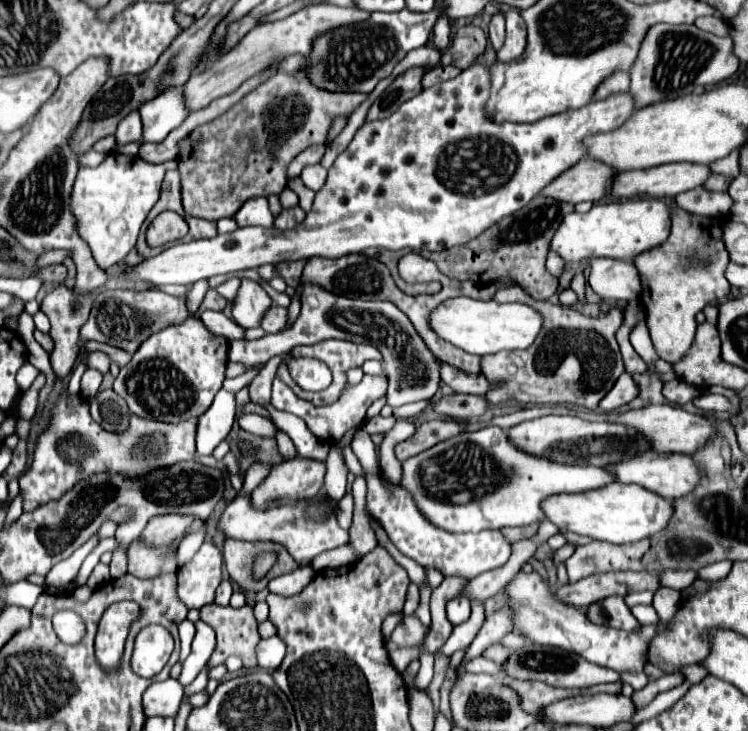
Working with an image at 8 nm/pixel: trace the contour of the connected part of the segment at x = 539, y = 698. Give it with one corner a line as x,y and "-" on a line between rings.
503,677
503,683
519,693
523,709
531,713
543,711
547,705
557,703
565,697
575,697
575,689
555,689
543,681
517,681
513,677

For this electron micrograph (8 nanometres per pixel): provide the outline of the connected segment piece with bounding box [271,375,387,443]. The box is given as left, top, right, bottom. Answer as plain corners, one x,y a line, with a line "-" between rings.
363,375
361,383
357,385
345,385
345,389
341,391
341,397
339,401
327,405
327,407
315,407
311,405
309,401
303,401
299,399
281,379
273,379
273,393
271,393
271,405
279,411
287,411
287,413
293,413
297,417
301,417
309,431
321,439
321,441
329,441
329,443
335,443
339,441
347,431
351,431
353,427
361,427
363,421
365,421
365,415
367,415
367,409
371,407
371,403
381,397
385,393
385,387
387,387
387,381
381,379
381,377
373,377
373,375

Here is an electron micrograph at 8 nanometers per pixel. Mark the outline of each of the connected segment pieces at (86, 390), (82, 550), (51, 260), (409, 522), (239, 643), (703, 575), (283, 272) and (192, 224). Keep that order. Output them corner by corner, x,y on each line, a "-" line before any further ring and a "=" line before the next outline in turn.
87,369
83,373
83,379
81,379
81,395
85,397
95,397
99,393
99,387
101,387
101,379
103,375
95,369
=
93,535
83,547
79,547
79,549
71,555
71,559
65,559
63,563
57,563
57,565
47,573
47,577
45,577
45,589
69,585
69,583
75,579
75,575
77,575
81,563
85,561
85,557
87,557
97,545
99,545
99,535
=
49,251
47,255
41,255
39,257
39,267
47,267
47,265
59,265
59,263
63,263
67,257
63,255
63,251
=
359,429
351,443
353,453
357,455
365,479
367,479
367,513
375,517
381,527
387,531
393,545
421,567
435,567
443,575
461,575
467,579
477,577
483,571
501,567
511,555
511,543
503,537
501,531
481,531
481,533
449,533
435,527
415,505
413,495
401,485
385,485
379,465
379,453
371,435
365,429
=
214,603
201,607
201,621
205,621
207,625
211,625
217,633
217,647
209,659
209,667
215,667
219,663
223,663
227,657
239,656
243,659
243,665
247,669
257,667
257,657
255,657
255,649
261,641
259,635
259,623
253,613
253,608
246,604
243,609
233,609
230,605
225,607
218,606
=
723,561
723,563
715,563
715,565
707,565
707,567
699,569
697,577
703,581
719,581
729,573
729,569
731,569
731,563
=
293,261
293,263
279,263
275,265
277,269
277,275
281,275
287,283
287,287
297,287
299,285
299,279
301,279
301,273
303,273
303,267
305,267
305,261
=
185,217
189,223
189,233
183,237
183,241
195,241
195,239
205,239
205,237
215,237
217,227
215,221
205,221
199,217

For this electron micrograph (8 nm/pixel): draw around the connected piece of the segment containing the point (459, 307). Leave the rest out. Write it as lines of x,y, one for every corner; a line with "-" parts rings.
455,297
441,303
431,313
431,327
445,341
471,355
493,355
499,351
527,349
537,339
543,329
543,315
523,303
497,303
497,301
477,301
471,297

